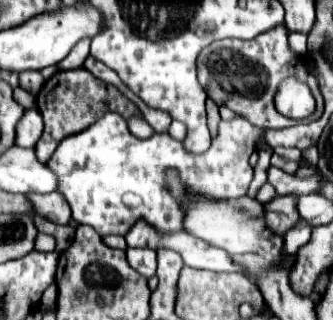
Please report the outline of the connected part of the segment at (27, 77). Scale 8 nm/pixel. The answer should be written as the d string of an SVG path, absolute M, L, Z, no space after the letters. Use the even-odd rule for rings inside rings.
M24 71L24 73L20 73L18 79L20 79L20 87L30 91L32 95L36 95L44 83L42 73L38 73L38 71Z

